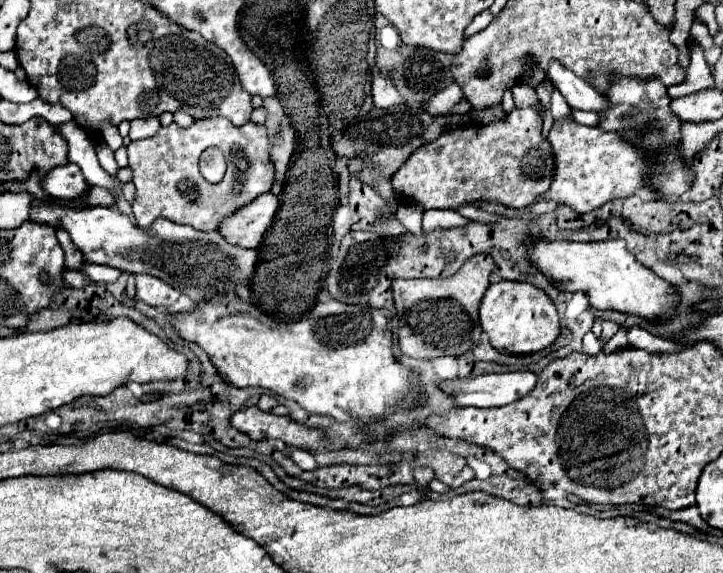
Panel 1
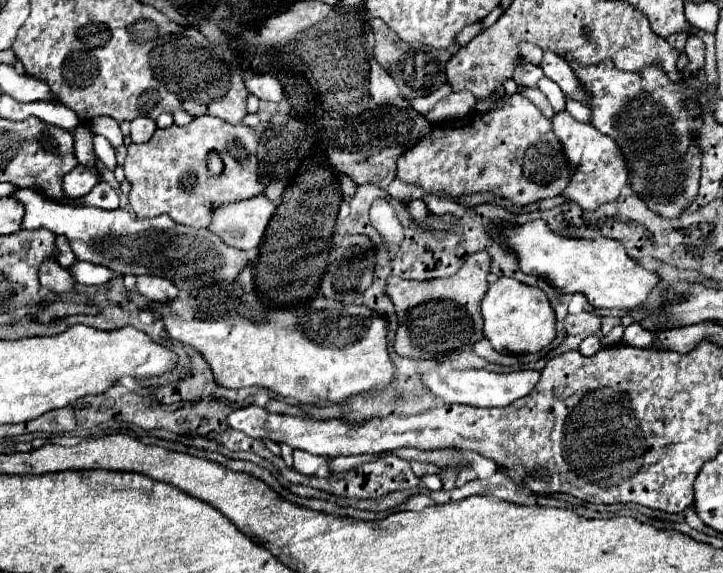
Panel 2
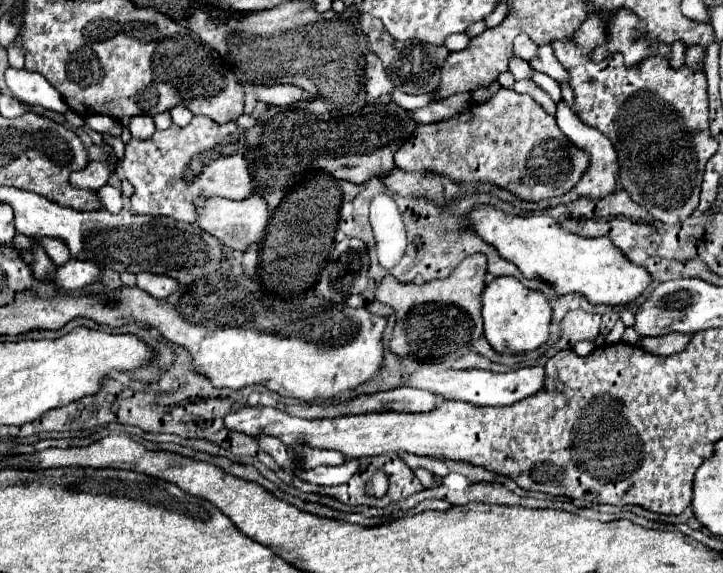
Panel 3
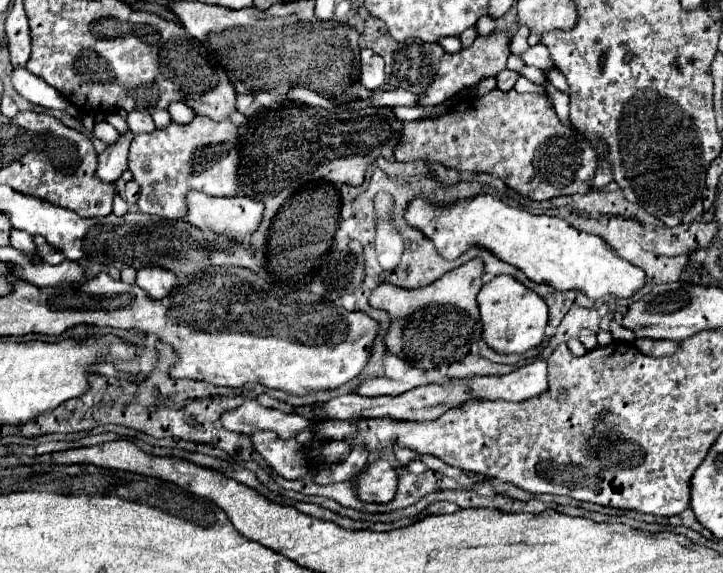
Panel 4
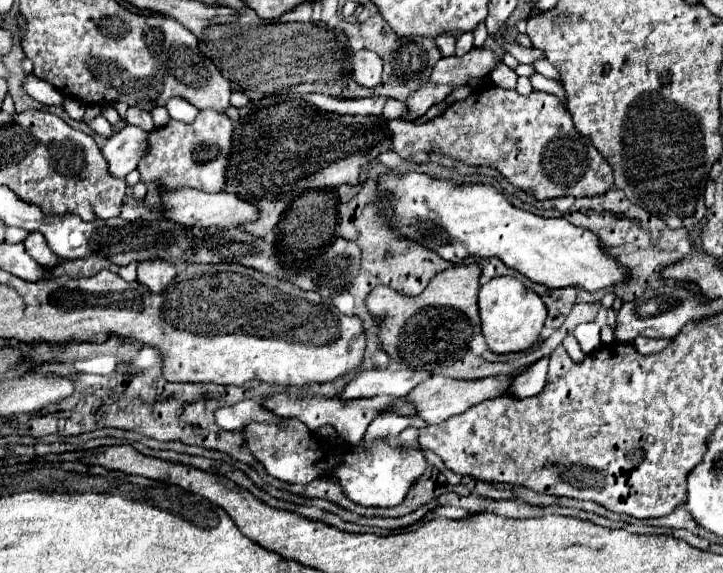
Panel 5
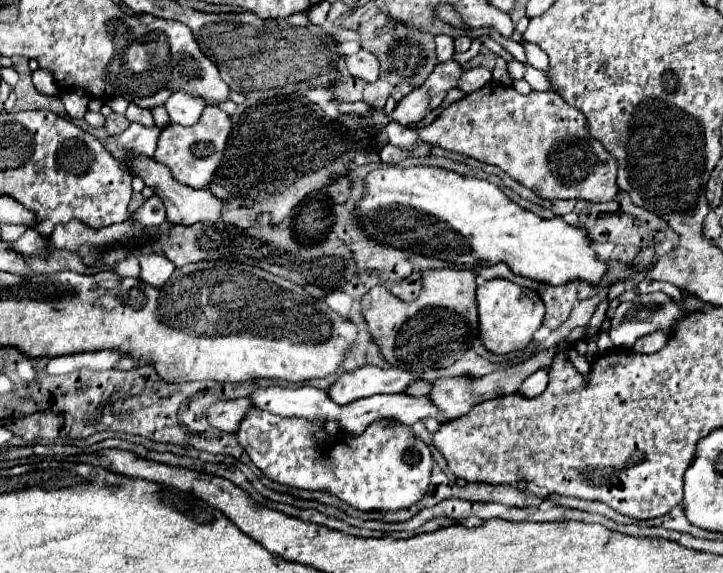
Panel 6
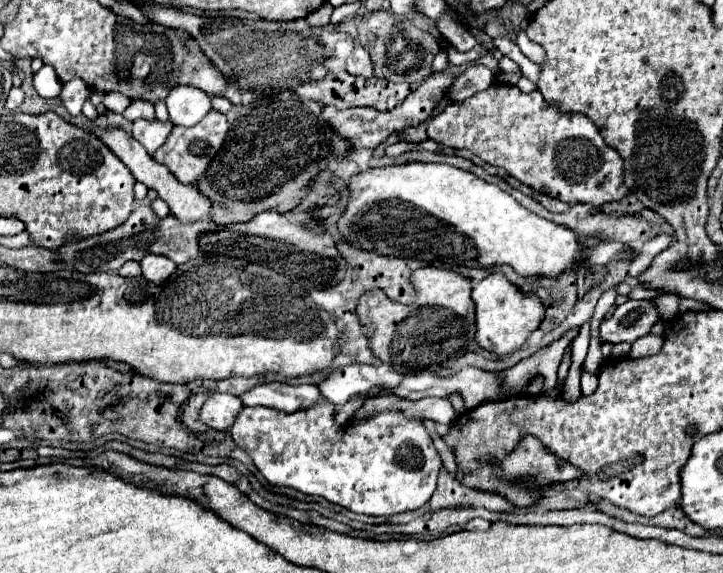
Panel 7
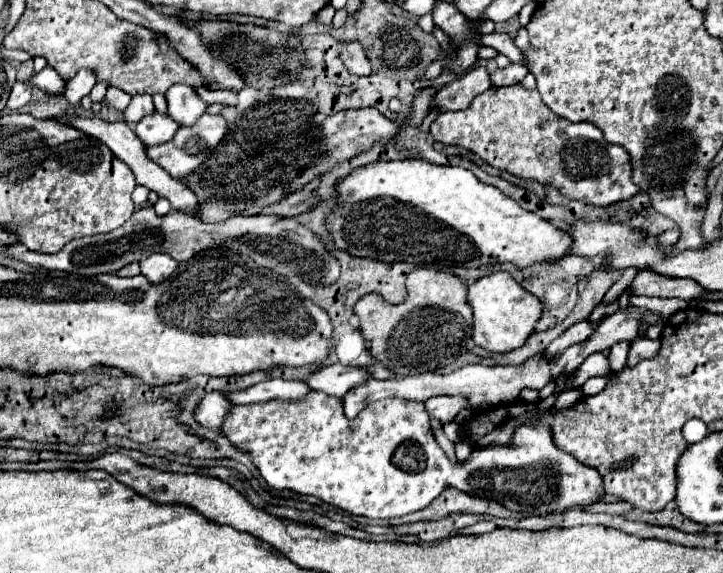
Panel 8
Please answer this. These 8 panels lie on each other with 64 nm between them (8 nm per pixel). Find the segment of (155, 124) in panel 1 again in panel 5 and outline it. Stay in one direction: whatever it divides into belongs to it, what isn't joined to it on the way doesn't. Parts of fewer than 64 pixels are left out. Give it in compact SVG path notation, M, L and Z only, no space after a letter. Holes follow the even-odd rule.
M128 108L126 112L126 122L128 124L134 124L134 126L140 126L144 128L146 132L152 132L154 130L154 122L152 122L152 116L140 108Z

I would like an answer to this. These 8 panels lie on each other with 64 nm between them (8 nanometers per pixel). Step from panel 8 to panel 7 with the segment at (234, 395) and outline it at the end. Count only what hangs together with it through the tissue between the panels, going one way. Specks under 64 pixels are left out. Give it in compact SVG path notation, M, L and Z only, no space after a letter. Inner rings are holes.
M266 382L244 392L240 400L244 406L268 406L284 412L296 412L300 408L312 408L312 404L318 404L324 398L314 384Z

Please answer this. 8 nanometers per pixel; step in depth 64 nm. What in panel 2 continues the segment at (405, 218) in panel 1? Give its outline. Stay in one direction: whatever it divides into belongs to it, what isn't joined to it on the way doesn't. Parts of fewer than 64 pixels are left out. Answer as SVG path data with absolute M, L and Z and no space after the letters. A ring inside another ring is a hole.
M413 200L408 204L408 210L410 210L410 216L414 218L414 222L422 222L428 214L428 209L424 201Z

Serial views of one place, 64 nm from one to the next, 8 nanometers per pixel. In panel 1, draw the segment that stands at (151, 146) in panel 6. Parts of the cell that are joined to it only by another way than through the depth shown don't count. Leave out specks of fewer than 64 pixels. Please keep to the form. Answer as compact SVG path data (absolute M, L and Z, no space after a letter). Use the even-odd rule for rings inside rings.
M66 164L54 168L52 172L46 174L44 180L40 180L40 184L50 196L68 198L68 200L80 198L90 186L78 164Z

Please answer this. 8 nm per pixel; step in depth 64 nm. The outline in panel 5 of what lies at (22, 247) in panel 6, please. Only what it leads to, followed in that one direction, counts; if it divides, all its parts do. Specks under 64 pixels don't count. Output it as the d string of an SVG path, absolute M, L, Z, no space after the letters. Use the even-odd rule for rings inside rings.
M28 232L28 238L24 240L24 248L44 268L58 264L58 256L48 248L48 242L40 232Z

